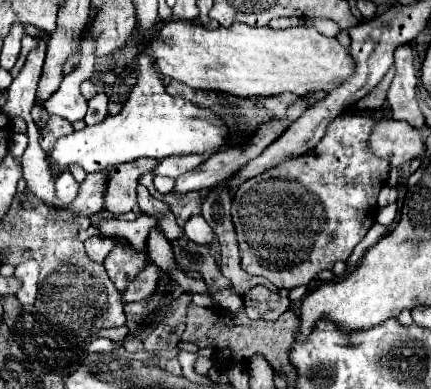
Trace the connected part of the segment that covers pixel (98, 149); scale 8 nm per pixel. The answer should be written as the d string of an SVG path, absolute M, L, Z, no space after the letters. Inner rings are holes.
M139 58L139 78L125 102L121 114L107 116L101 124L87 126L81 132L73 132L55 142L55 150L49 152L51 160L67 170L67 164L77 162L85 172L99 172L115 164L133 162L137 158L167 158L183 154L213 154L223 142L227 142L227 126L213 110L199 108L183 98L173 98L165 92L153 62L149 58Z

